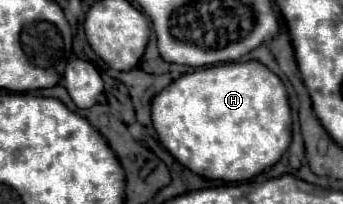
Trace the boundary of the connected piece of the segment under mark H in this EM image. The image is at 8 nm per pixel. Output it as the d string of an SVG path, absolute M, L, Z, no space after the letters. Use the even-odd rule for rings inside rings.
M256 60L182 74L152 100L152 124L162 146L194 174L210 180L250 180L276 164L290 144L290 122L282 80Z

